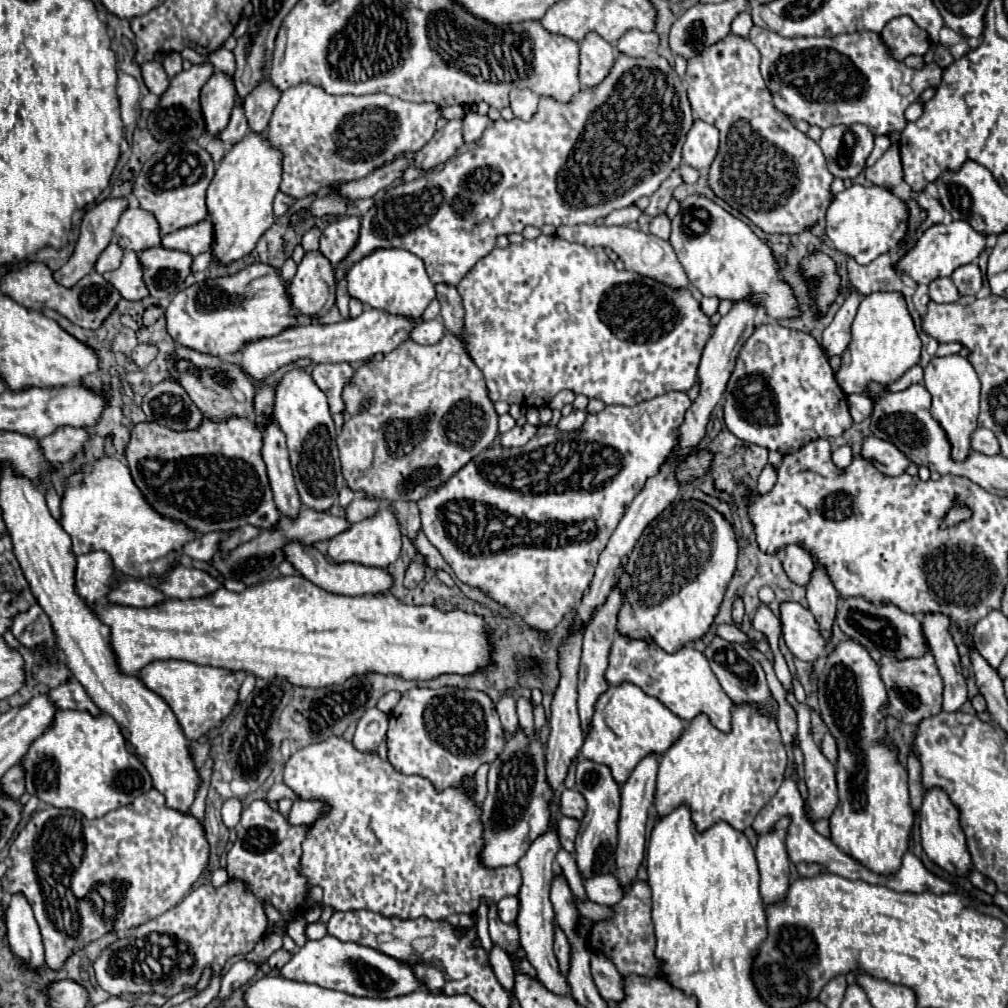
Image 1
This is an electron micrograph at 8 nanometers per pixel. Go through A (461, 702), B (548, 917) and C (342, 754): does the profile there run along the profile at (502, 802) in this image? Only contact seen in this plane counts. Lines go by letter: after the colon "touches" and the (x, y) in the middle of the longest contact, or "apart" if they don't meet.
A: touches (501, 747)
B: touches (531, 844)
C: touches (484, 844)

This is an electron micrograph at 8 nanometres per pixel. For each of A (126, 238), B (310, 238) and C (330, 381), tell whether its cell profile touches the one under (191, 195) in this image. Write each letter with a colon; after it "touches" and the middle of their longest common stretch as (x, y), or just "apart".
A: touches (148, 211)
B: apart
C: apart

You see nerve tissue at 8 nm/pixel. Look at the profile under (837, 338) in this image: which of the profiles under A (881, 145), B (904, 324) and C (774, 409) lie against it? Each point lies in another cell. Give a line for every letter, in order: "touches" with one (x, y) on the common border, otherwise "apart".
A: apart
B: touches (850, 327)
C: touches (824, 351)

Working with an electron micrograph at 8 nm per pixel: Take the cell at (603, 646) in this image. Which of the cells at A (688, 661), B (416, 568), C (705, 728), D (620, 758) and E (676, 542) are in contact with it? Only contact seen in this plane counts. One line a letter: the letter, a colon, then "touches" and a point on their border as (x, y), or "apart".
A: touches (609, 661)
B: apart
C: apart
D: touches (593, 707)
E: touches (620, 608)

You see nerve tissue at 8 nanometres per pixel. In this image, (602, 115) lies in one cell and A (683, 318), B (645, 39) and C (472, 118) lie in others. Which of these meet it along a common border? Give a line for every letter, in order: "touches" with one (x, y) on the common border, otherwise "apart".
A: touches (474, 265)
B: touches (634, 57)
C: touches (480, 136)

